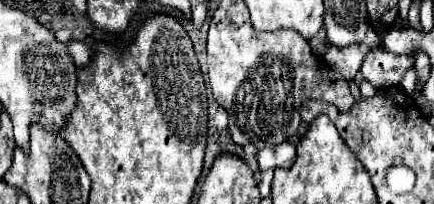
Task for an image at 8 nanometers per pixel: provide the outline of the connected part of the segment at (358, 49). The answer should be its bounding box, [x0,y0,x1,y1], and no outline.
[323,28,381,98]

